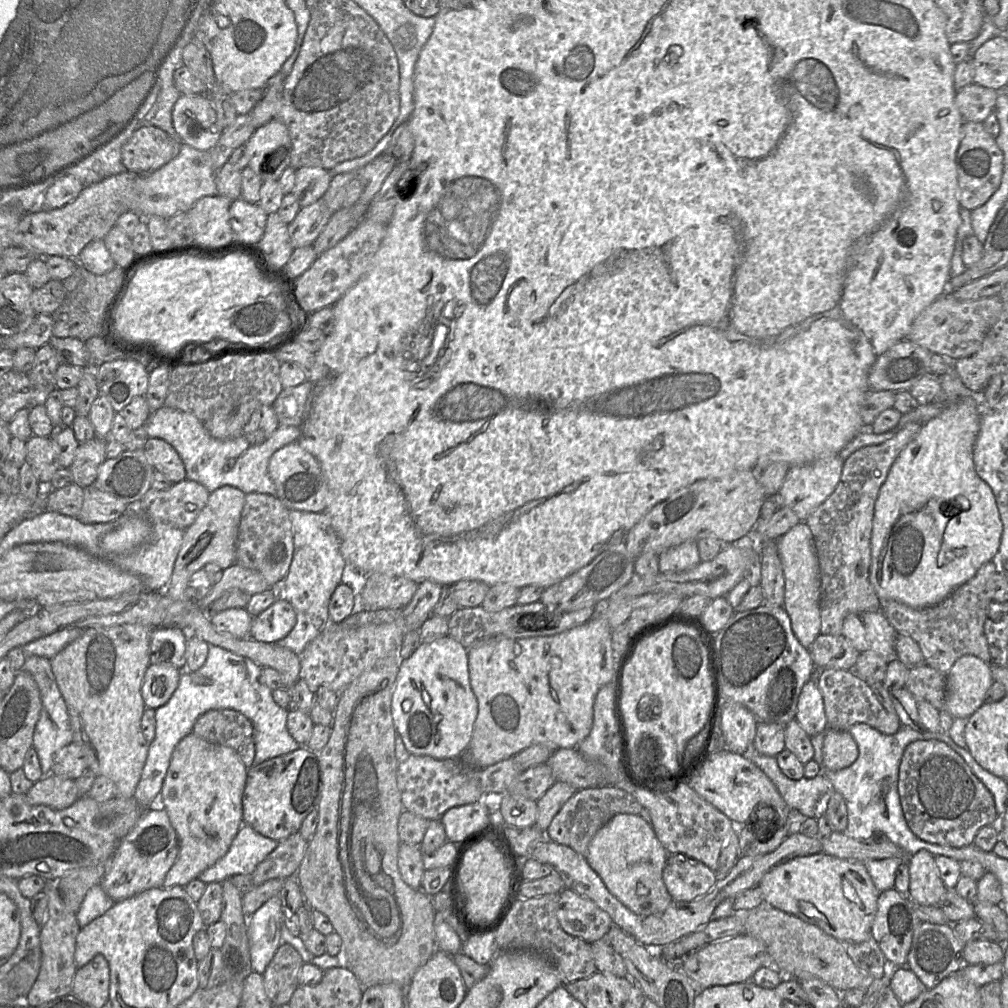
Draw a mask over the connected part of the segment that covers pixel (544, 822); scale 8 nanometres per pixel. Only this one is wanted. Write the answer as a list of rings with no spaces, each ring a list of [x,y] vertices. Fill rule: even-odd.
[[[556,781],[536,801],[538,812],[535,825],[542,831],[546,831],[554,816],[576,791],[577,789],[573,786],[565,782]]]

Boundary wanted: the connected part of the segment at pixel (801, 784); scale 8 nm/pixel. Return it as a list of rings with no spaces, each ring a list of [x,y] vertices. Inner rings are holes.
[[[753,747],[747,756],[773,782],[790,809],[796,809],[807,817],[825,815],[825,795],[834,791],[824,772],[814,778],[792,780],[780,769],[776,757],[757,753]]]

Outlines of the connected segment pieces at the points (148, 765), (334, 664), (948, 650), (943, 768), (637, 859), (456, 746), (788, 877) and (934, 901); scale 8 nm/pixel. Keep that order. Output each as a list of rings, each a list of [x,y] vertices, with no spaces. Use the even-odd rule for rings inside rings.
[[[209,645],[203,666],[194,672],[182,670],[178,686],[170,700],[155,709],[155,738],[136,787],[134,798],[143,811],[159,805],[163,781],[176,745],[192,733],[193,726],[209,710],[232,709],[246,716],[254,727],[254,765],[299,749],[299,744],[287,729],[289,709],[281,708],[272,697],[272,690],[260,682],[262,667],[252,660],[218,646]]]
[[[430,580],[418,584],[411,601],[402,608],[401,615],[391,623],[353,627],[330,622],[299,655],[300,678],[305,680],[313,693],[320,686],[324,686],[340,694],[354,679],[370,670],[377,661],[385,658],[390,651],[398,650],[400,654],[404,636],[410,631],[419,630],[426,619],[432,615],[433,609],[441,597],[442,590],[443,585]]]
[[[997,559],[986,562],[976,574],[955,588],[946,598],[935,605],[911,608],[895,600],[881,601],[881,612],[898,634],[908,636],[920,647],[925,665],[947,675],[956,660],[964,655],[992,663],[984,622],[989,604],[987,583],[999,571]]]
[[[916,740],[905,747],[899,765],[898,793],[900,797],[902,811],[908,827],[918,838],[929,843],[955,848],[968,846],[973,843],[974,837],[980,828],[987,825],[998,824],[998,821],[1000,820],[1000,816],[997,814],[995,808],[993,796],[989,792],[989,790],[973,774],[970,767],[966,764],[963,758],[957,752],[955,752],[949,746],[939,740]]]
[[[616,814],[594,835],[585,858],[601,877],[608,890],[627,908],[639,915],[663,912],[673,901],[663,881],[663,869],[669,854],[657,838],[652,825],[636,814]]]
[[[449,635],[432,642],[422,642],[399,666],[391,712],[396,732],[402,737],[410,754],[426,755],[435,759],[460,756],[471,741],[474,722],[478,715],[478,700],[469,678],[468,649]]]
[[[824,852],[795,857],[769,870],[758,887],[762,891],[765,904],[820,928],[842,943],[861,943],[872,936],[871,928],[880,892],[861,861],[841,859]]]
[[[925,849],[908,856],[909,897],[925,906],[937,906],[946,891],[934,855]]]

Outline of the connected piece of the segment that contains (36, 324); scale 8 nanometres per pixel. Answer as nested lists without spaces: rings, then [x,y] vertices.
[[[37,315],[32,324],[21,333],[2,339],[2,348],[13,352],[20,348],[39,349],[49,343],[53,337],[53,317]]]

